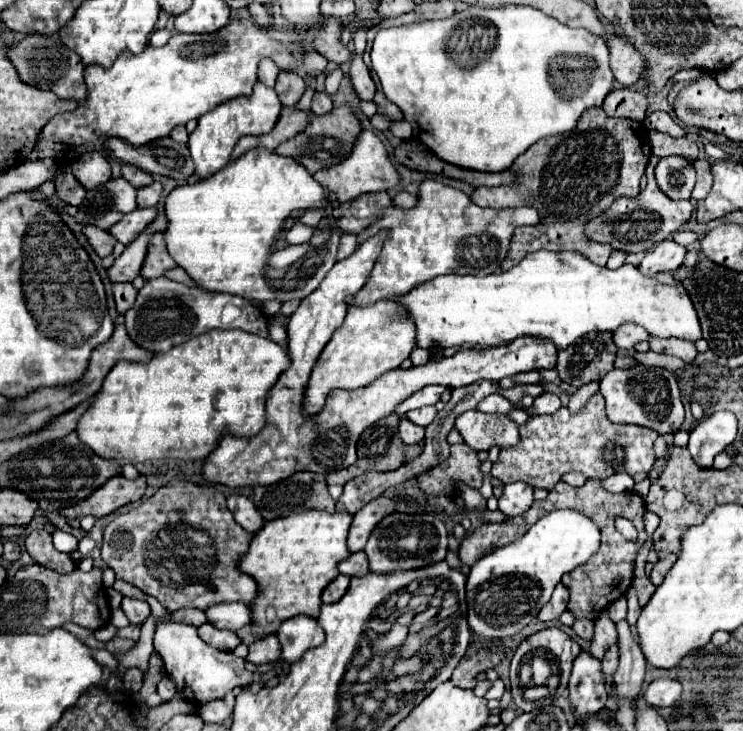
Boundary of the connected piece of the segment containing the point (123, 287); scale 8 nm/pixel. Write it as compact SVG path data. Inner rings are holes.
M115 283L113 285L113 295L115 295L117 311L125 313L127 309L133 307L135 297L137 297L137 289L131 283Z

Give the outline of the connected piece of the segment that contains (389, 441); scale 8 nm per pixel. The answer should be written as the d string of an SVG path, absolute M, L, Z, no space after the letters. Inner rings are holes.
M397 413L377 421L373 427L365 429L357 443L357 463L347 469L335 471L327 475L327 483L345 485L351 477L357 477L365 471L393 471L407 463L405 445L399 437L399 421Z

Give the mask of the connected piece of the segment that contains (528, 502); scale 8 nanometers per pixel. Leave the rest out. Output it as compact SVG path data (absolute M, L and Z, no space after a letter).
M525 481L505 485L503 495L499 499L499 509L507 517L523 515L531 505L533 505L533 487L531 485L527 485Z

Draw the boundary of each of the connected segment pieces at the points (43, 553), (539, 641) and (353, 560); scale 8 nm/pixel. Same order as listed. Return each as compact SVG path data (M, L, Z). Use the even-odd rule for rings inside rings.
M37 529L37 531L29 533L25 539L25 549L33 557L33 561L39 565L45 565L59 573L75 571L75 561L71 559L71 555L57 551L51 543L51 533L45 529Z
M549 627L549 629L543 629L543 631L537 631L533 633L531 637L527 637L519 649L515 651L513 659L511 659L511 693L513 693L513 701L517 705L517 709L521 711L531 711L531 709L537 709L539 707L539 701L527 701L523 697L523 689L519 685L519 665L523 661L523 657L535 649L549 649L553 653L553 657L557 659L559 663L559 673L561 673L561 685L565 689L565 681L567 681L567 675L571 671L571 663L573 659L577 657L577 653L581 651L579 643L573 641L565 631L561 631L559 627Z
M363 551L359 553L351 553L345 561L339 563L339 571L343 575L349 575L349 577L363 577L369 573L369 561L367 561L367 555Z

